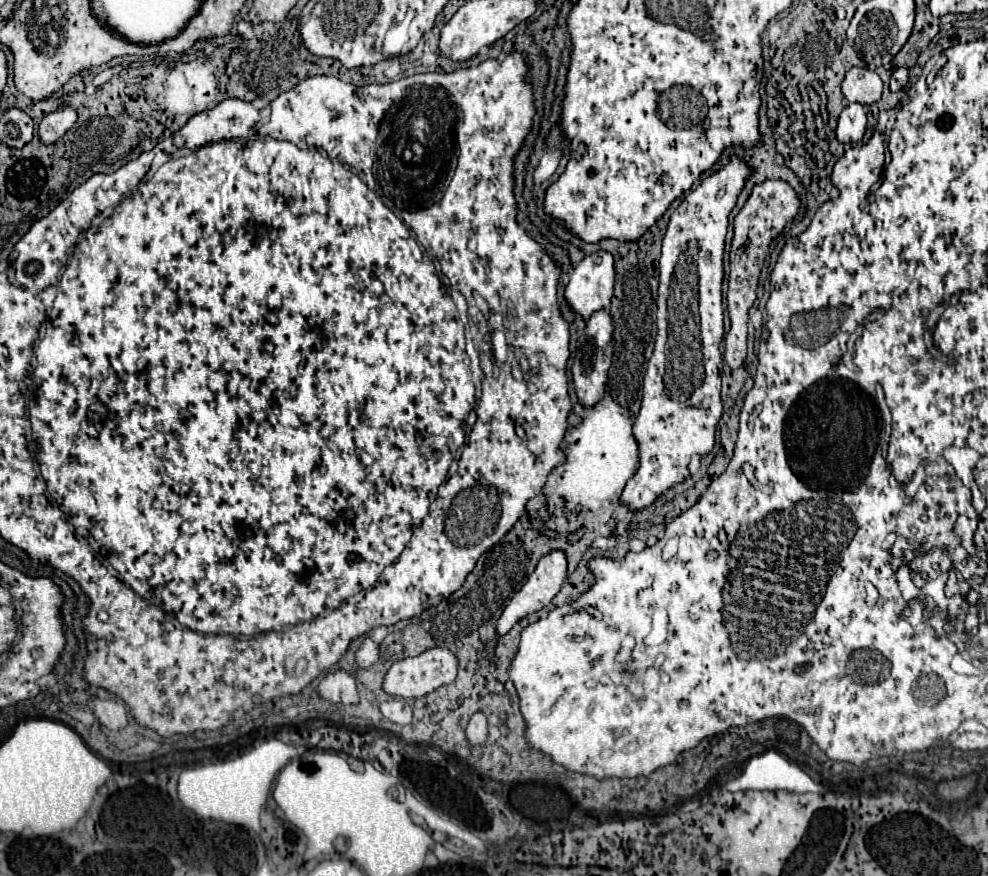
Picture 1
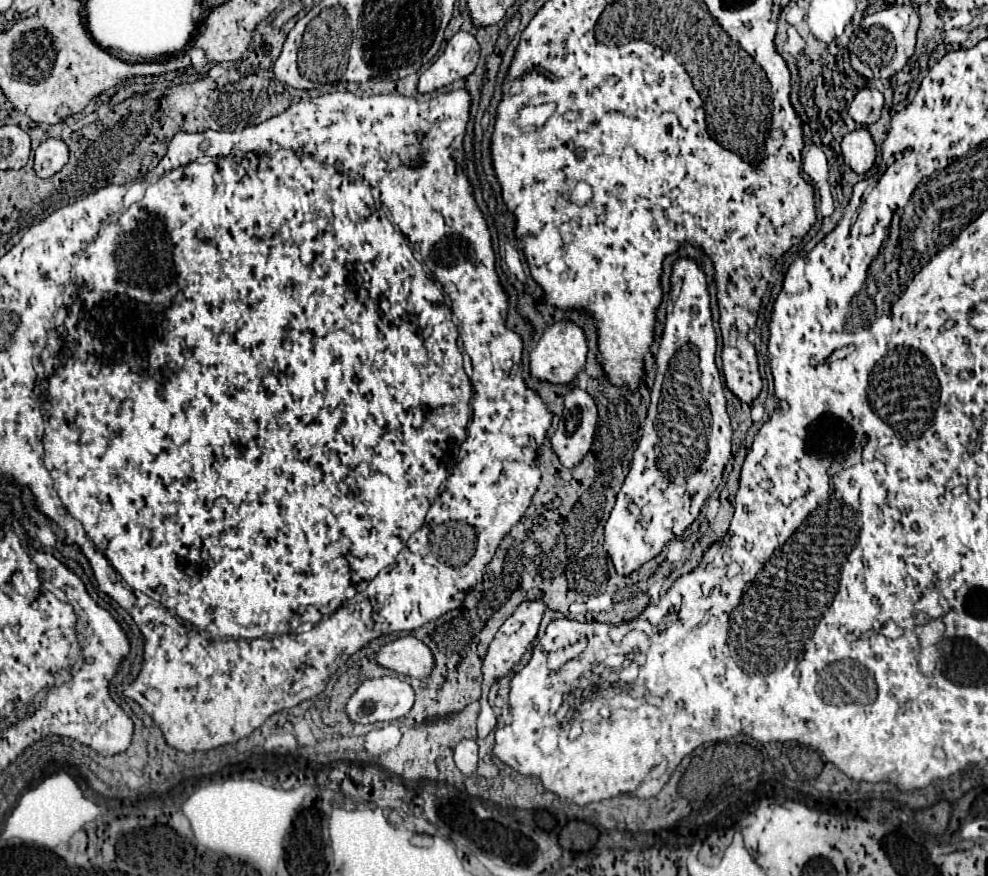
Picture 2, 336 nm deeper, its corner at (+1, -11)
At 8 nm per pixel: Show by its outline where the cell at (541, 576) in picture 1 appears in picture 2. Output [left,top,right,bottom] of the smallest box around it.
[482,600,546,696]

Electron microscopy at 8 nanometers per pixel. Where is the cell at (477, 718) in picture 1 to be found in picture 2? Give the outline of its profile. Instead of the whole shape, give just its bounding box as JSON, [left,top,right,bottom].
[454,740,478,776]

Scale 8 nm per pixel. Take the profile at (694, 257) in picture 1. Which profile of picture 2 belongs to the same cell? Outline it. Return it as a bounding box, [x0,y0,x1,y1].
[604,258,732,574]

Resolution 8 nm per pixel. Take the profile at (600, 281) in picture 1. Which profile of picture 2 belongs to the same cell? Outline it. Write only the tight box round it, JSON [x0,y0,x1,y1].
[530,320,588,384]

